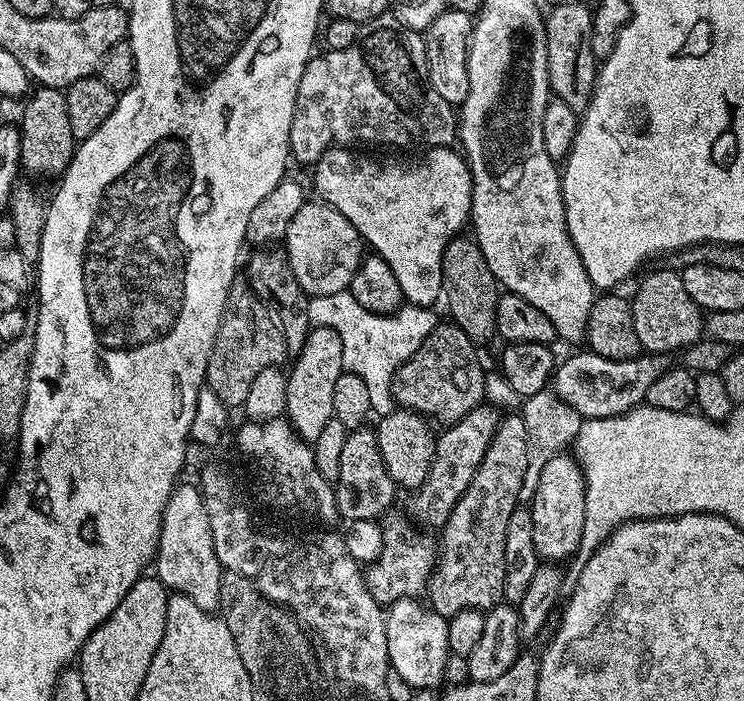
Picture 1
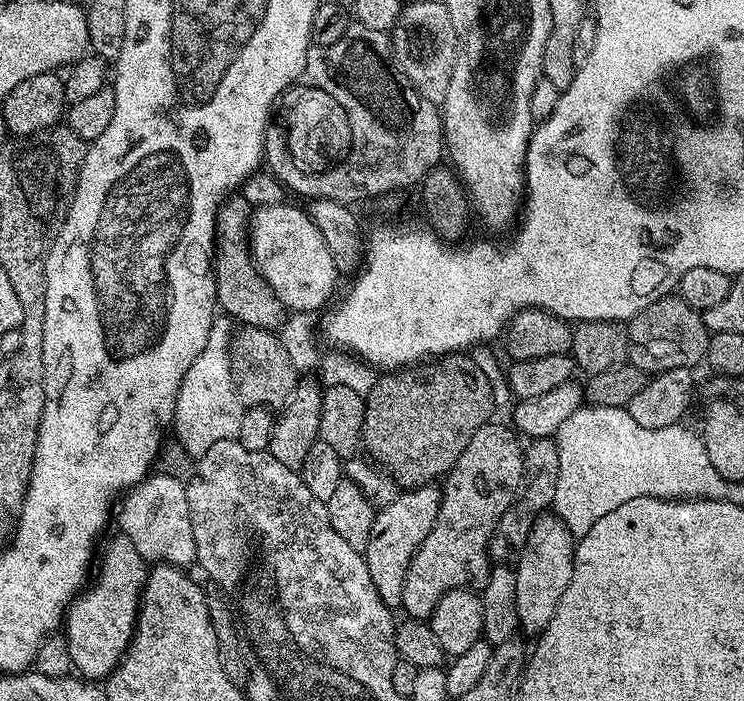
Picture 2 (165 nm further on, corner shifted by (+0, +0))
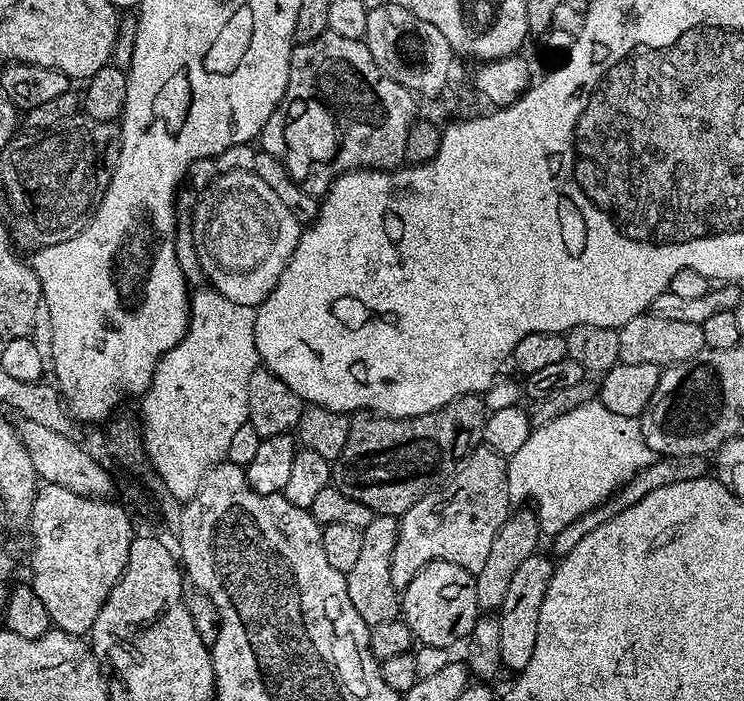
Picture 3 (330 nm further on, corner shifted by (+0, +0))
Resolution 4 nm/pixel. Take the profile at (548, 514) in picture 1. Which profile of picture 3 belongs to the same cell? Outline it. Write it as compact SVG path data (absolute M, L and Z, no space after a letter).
M535 554L526 558L514 573L510 586L506 589L505 600L499 606L498 619L502 626L500 645L502 645L502 665L512 674L519 674L534 655L534 642L538 642L538 614L542 614L542 602L550 586L554 564L547 555Z

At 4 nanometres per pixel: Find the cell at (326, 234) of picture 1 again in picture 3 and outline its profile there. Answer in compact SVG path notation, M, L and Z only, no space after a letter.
M242 170L221 172L209 181L208 187L201 191L198 197L200 197L200 201L197 202L196 212L193 211L191 217L193 242L196 244L197 254L200 257L200 270L203 279L207 281L211 287L215 288L218 294L230 298L230 302L238 302L242 306L256 308L273 290L275 290L276 283L279 282L280 275L284 272L284 267L288 265L288 259L294 254L294 250L300 241L300 233L302 231L301 221L296 220L294 214L290 214L290 210L286 210L286 206L282 206L278 194L274 194L274 190L270 190L270 186L266 186L266 182L262 182L262 178L258 178L255 172L243 172Z

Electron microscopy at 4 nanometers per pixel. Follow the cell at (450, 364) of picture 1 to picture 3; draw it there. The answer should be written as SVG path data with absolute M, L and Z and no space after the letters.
M479 395L460 396L430 414L401 420L363 410L355 413L348 422L346 446L342 446L342 454L332 464L331 483L342 494L368 506L375 515L403 516L406 510L410 510L410 506L414 506L414 502L435 492L441 484L448 483L464 457L477 447L486 419L486 407L480 400L483 399Z

